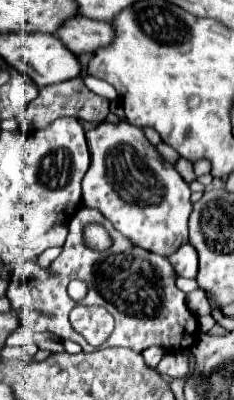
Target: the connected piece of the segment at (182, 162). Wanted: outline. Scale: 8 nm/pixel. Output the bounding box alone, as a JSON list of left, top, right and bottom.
[174,157,196,181]

